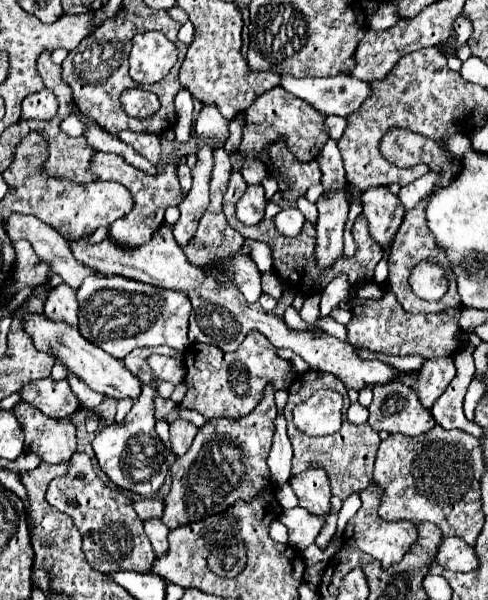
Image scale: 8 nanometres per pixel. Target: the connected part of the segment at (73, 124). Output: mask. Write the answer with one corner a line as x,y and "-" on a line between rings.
75,114
67,116
63,122
61,122
61,132
65,132
67,136
81,136
81,132
85,130
83,122
79,118
75,118

